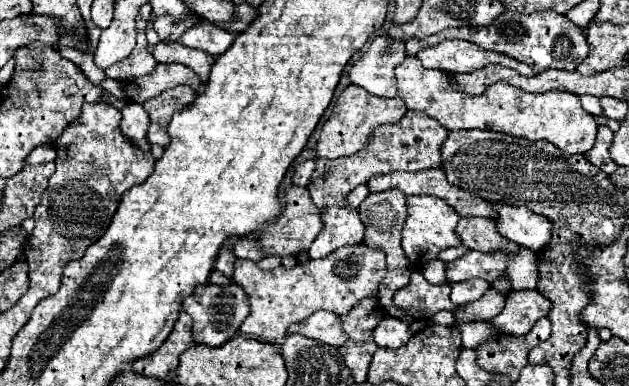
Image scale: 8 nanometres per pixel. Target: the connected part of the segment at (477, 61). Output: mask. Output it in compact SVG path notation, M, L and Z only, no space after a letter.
M442 40L436 46L422 48L416 54L424 68L442 70L442 72L474 72L478 68L484 68L488 64L500 64L506 68L518 70L522 76L532 76L534 70L528 68L522 62L516 62L514 58L508 58L504 54L488 52L476 44L464 42L464 40Z

